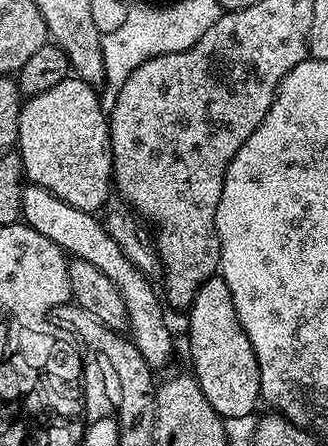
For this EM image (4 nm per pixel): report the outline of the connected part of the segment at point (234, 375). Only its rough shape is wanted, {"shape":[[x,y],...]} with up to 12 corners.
{"shape":[[222,275],[187,317],[190,370],[225,421],[255,415],[261,373]]}

